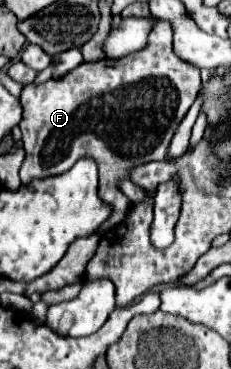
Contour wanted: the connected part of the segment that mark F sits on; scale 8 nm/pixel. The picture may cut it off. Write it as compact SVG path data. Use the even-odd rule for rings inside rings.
M157 22L155 30L151 30L151 38L147 46L139 50L139 54L129 54L119 60L97 60L83 62L71 74L65 74L57 80L47 80L41 84L27 84L21 90L21 106L23 106L23 122L19 124L23 132L23 148L25 160L21 164L23 184L29 184L33 178L47 178L61 172L67 172L79 158L93 158L99 166L99 190L101 198L113 204L111 218L101 224L101 234L113 230L131 208L131 200L119 190L119 182L135 170L135 166L143 166L143 162L159 162L165 160L169 142L185 118L187 110L197 98L201 78L199 70L173 54L171 48L171 26L169 22Z

